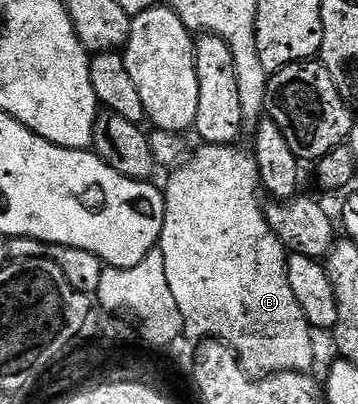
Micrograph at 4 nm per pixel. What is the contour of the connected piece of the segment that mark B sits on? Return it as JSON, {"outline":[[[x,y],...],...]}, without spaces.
{"outline":[[[202,143],[200,145],[201,149],[197,153],[190,155],[188,159],[184,161],[180,166],[172,169],[168,173],[169,181],[163,184],[163,191],[165,194],[165,217],[163,218],[163,230],[161,231],[161,243],[159,245],[161,253],[163,254],[163,263],[167,265],[167,286],[171,286],[171,295],[175,297],[175,303],[179,306],[179,314],[183,314],[185,319],[185,331],[184,335],[194,336],[197,342],[204,341],[206,338],[212,338],[214,340],[221,341],[222,344],[229,345],[234,352],[237,353],[241,365],[244,366],[245,371],[250,374],[272,374],[275,372],[303,372],[308,373],[310,371],[309,367],[313,364],[313,336],[315,336],[314,329],[309,327],[307,318],[303,314],[303,306],[299,306],[299,301],[295,299],[295,293],[291,290],[291,282],[287,282],[287,266],[285,265],[287,259],[287,253],[285,247],[279,242],[279,238],[271,230],[271,226],[267,222],[265,217],[265,210],[262,201],[257,201],[257,192],[259,196],[259,189],[261,188],[261,179],[259,178],[259,170],[257,169],[257,164],[253,161],[253,153],[248,147],[237,148],[236,143],[232,144],[206,144]]]}

